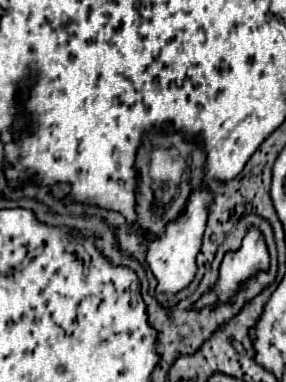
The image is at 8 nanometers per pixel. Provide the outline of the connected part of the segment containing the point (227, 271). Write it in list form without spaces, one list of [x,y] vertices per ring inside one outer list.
[[[255,227],[249,229],[249,233],[243,239],[243,245],[239,251],[227,253],[227,257],[221,263],[221,277],[211,293],[203,295],[197,301],[197,309],[203,309],[205,305],[213,305],[217,299],[229,301],[233,293],[239,289],[239,283],[249,279],[251,275],[259,271],[269,269],[269,253],[265,247],[265,239],[261,231]]]

